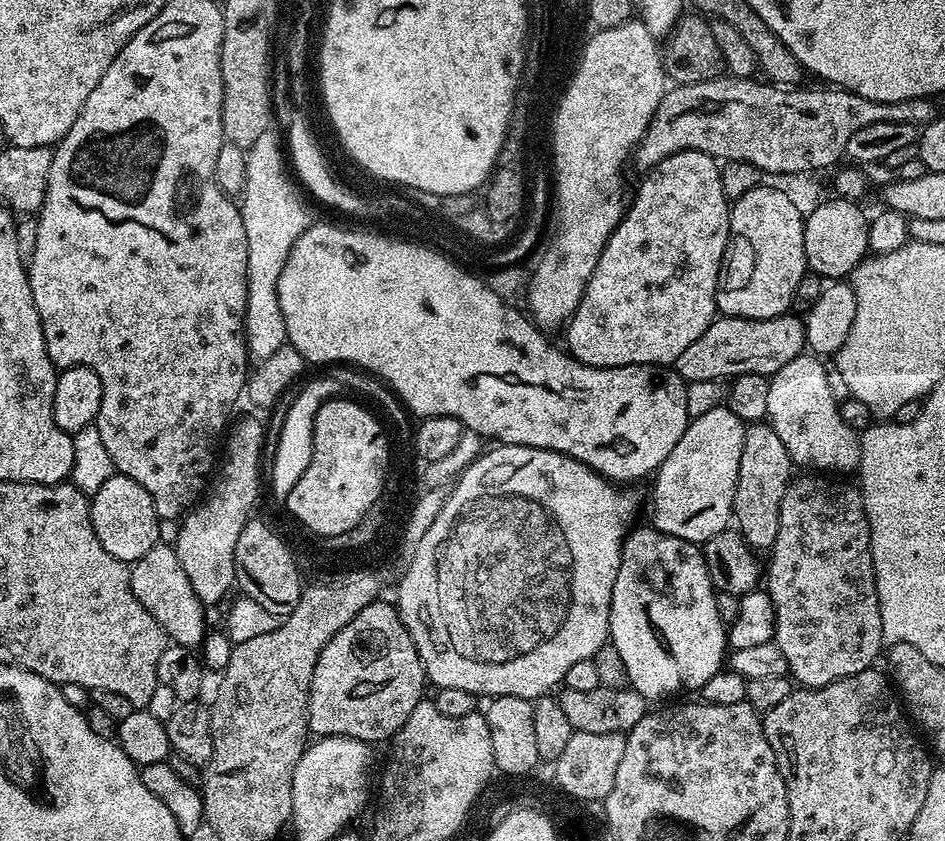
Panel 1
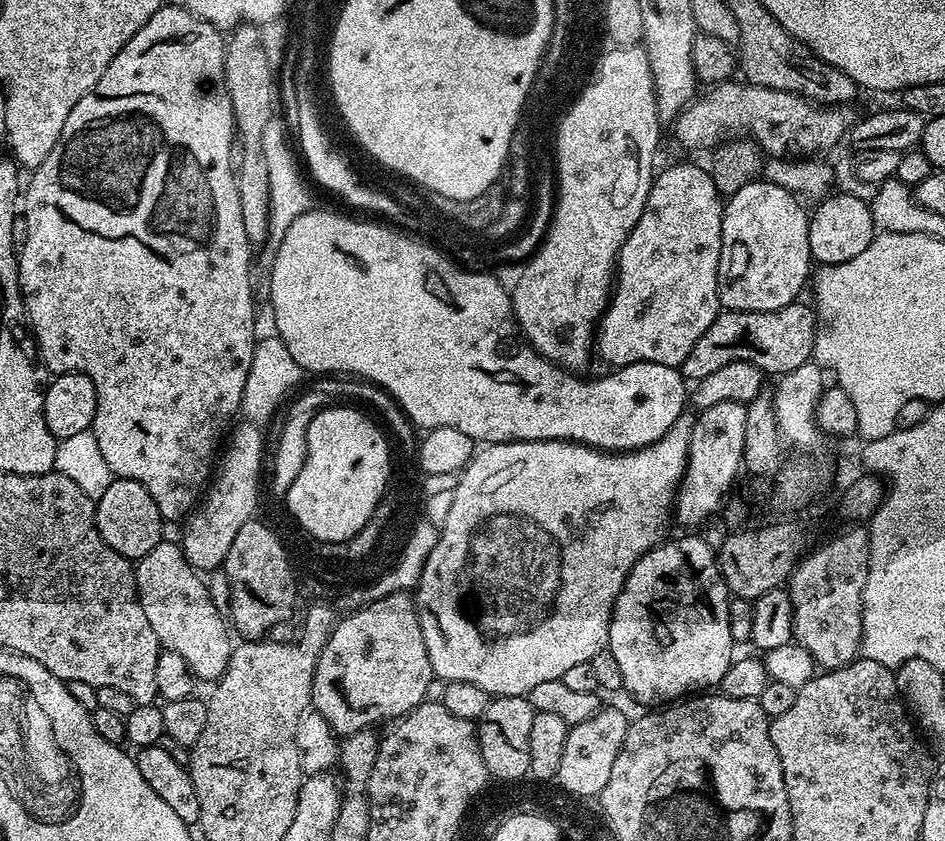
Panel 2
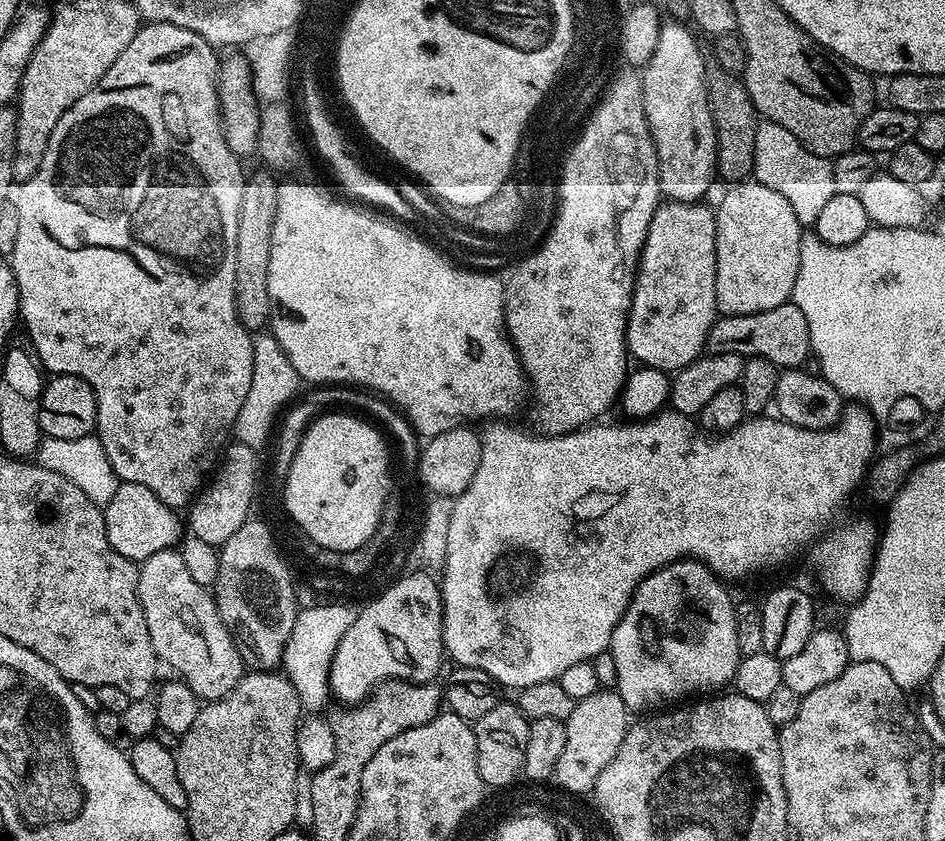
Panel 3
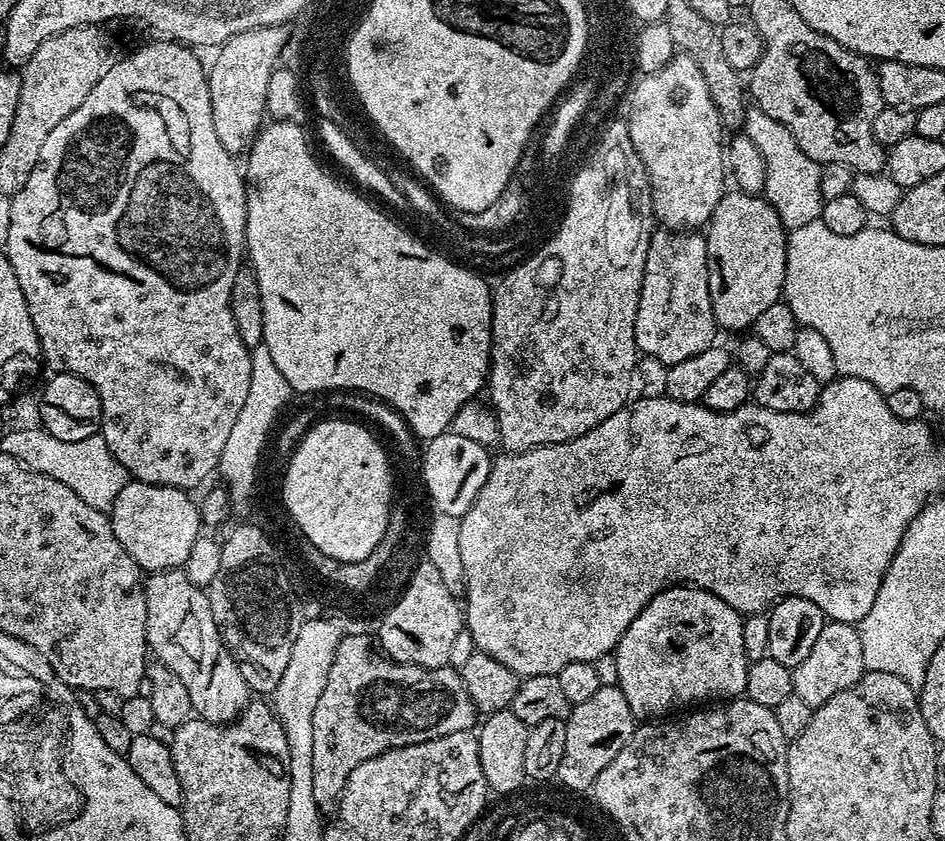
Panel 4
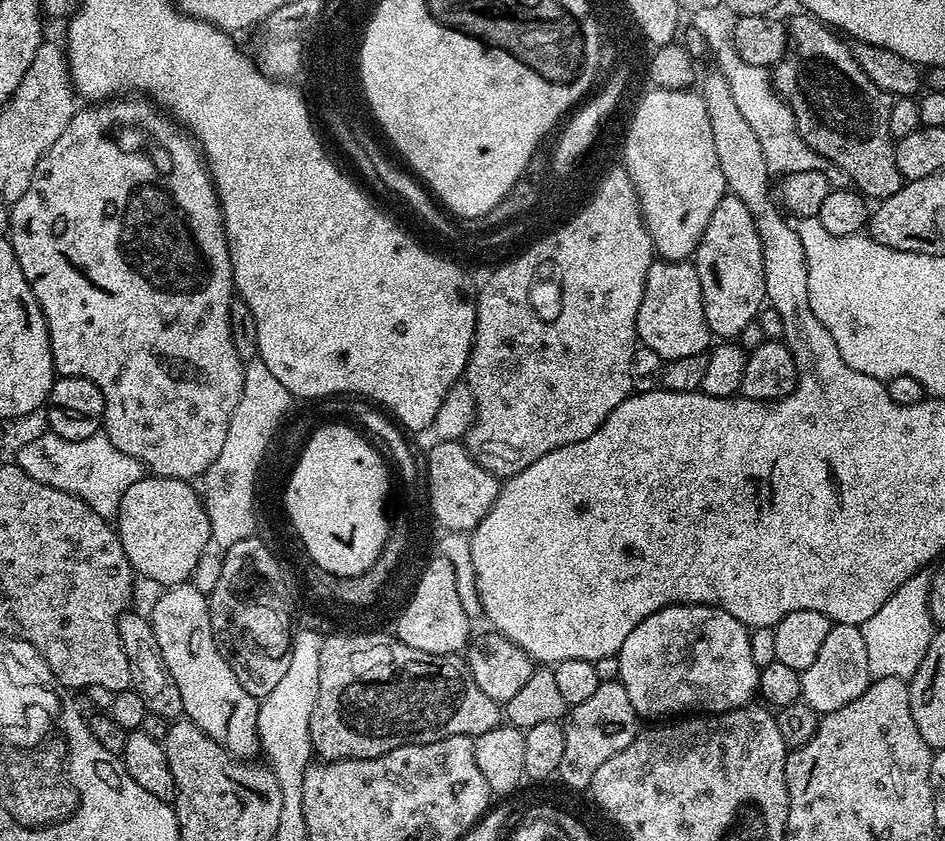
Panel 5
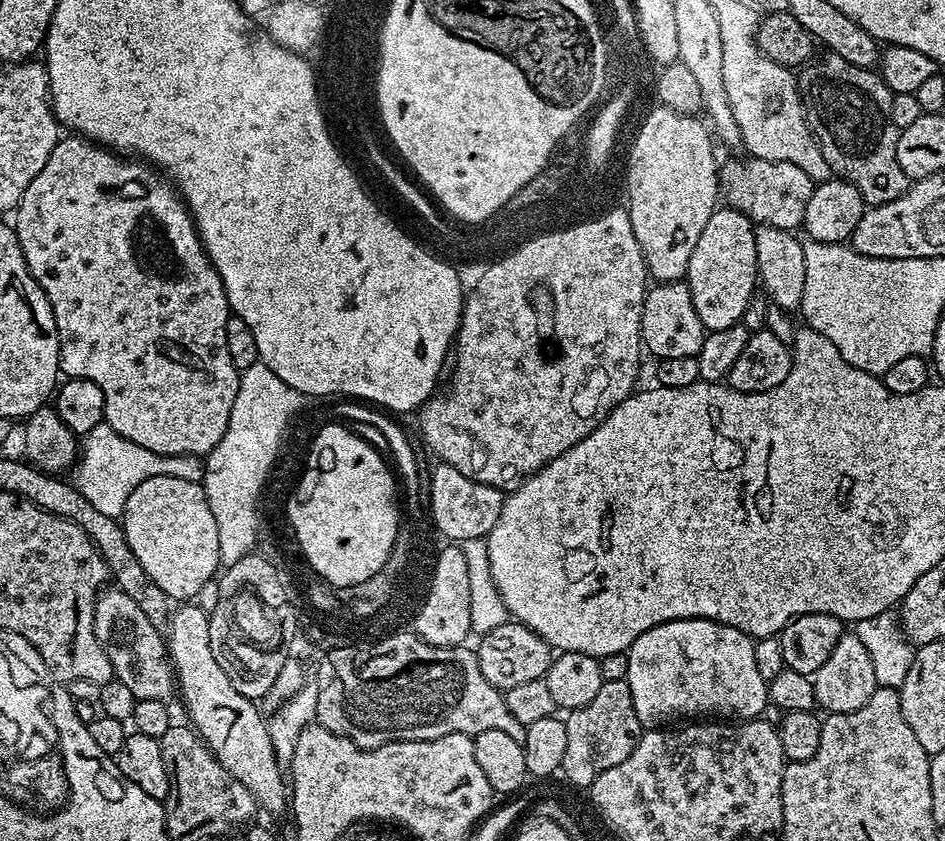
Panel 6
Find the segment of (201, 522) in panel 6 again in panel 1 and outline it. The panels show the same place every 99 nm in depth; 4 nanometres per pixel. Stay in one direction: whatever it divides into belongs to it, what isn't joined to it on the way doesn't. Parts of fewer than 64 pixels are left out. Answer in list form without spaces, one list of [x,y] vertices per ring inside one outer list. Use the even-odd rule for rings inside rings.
[[[119,474],[106,478],[102,490],[98,490],[90,497],[90,503],[94,534],[98,534],[98,542],[102,542],[102,546],[106,546],[106,550],[114,554],[114,558],[130,566],[135,560],[142,558],[146,550],[161,543],[160,515],[154,510],[150,494],[146,494],[146,490],[142,490],[142,486],[134,482],[134,478],[126,478]]]

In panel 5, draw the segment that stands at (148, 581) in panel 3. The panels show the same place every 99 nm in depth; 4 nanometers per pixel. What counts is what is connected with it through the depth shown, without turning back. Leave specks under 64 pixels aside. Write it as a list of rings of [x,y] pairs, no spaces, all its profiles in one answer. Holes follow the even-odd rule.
[[[191,582],[174,584],[163,589],[164,592],[156,600],[150,611],[154,638],[158,638],[158,650],[162,650],[162,658],[166,662],[166,670],[170,670],[170,678],[178,685],[178,694],[182,694],[183,715],[197,724],[214,742],[218,742],[227,752],[237,758],[252,758],[260,752],[260,735],[258,734],[257,697],[242,690],[242,682],[230,670],[226,658],[218,650],[216,639],[210,626],[208,598],[199,592]]]

